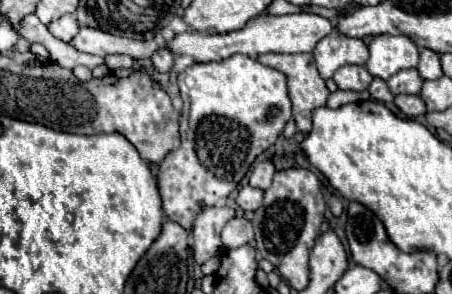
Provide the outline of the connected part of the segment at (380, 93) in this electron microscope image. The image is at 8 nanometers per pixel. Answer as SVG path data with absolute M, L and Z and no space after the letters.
M374 79L372 85L368 87L368 93L370 93L370 97L374 101L380 101L380 103L390 103L394 99L394 95L390 93L390 89L388 89L384 79Z

